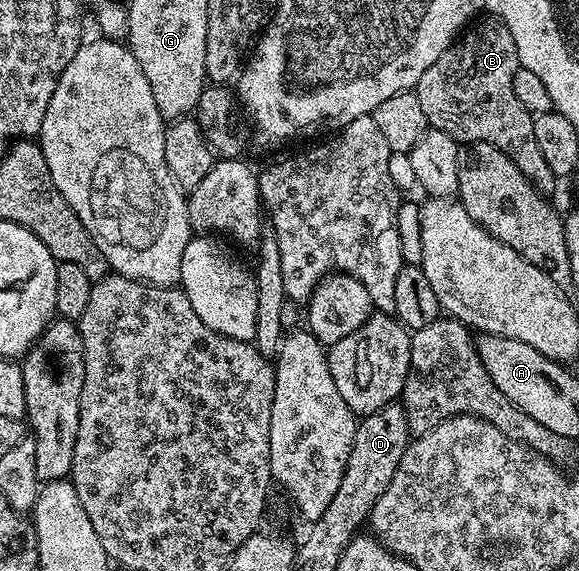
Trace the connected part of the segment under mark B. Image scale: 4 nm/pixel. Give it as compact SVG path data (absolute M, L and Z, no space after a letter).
M488 21L466 29L447 52L423 72L415 87L423 116L427 116L432 129L447 132L458 143L482 142L499 148L540 194L553 196L559 180L535 140L534 115L529 114L515 96L513 81L519 65L515 39L501 22Z

